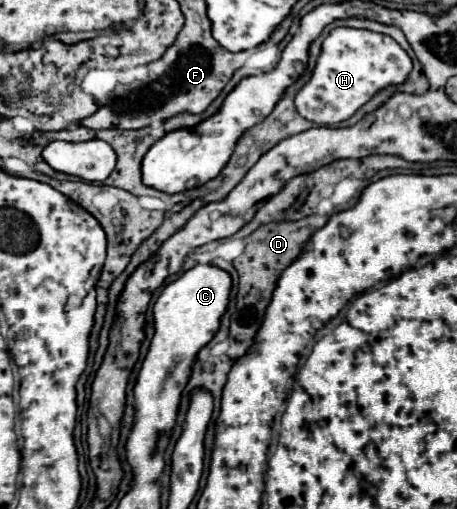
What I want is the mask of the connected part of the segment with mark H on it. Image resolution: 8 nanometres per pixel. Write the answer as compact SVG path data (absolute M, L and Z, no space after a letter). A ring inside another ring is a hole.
M335 28L323 42L311 80L295 98L297 112L317 126L331 126L351 118L379 90L403 84L413 70L409 54L385 34L355 28Z

